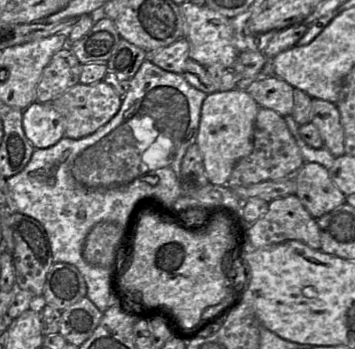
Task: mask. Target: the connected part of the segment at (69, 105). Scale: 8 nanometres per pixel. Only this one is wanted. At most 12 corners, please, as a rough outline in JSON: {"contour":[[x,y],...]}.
{"contour":[[103,80],[77,83],[51,102],[65,136],[106,125],[122,96]]}

